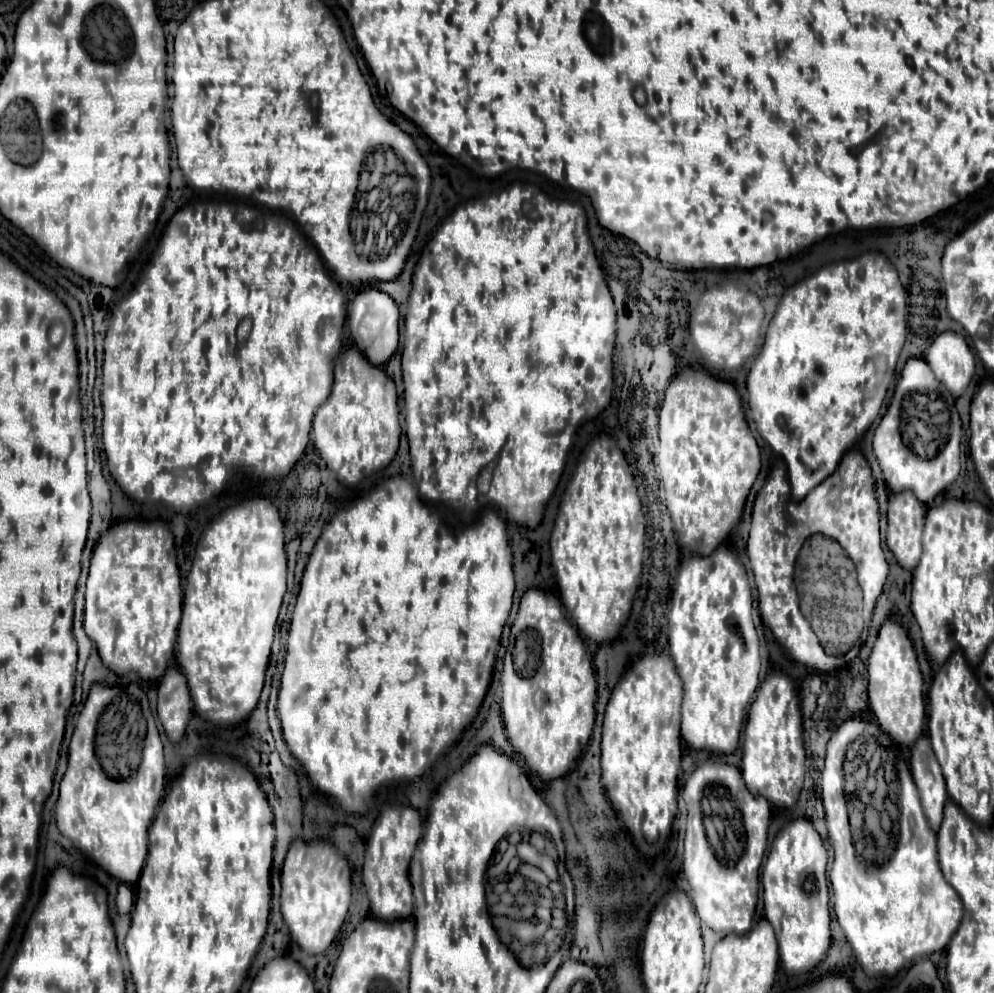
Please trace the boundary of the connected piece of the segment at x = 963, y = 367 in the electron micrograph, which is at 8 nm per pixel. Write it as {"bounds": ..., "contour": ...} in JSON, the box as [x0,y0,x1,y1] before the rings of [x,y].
{"bounds":[926,330,974,394],"contour":[[[946,330],[936,336],[926,350],[926,360],[934,376],[952,392],[962,394],[974,374],[974,354],[958,332]]]}

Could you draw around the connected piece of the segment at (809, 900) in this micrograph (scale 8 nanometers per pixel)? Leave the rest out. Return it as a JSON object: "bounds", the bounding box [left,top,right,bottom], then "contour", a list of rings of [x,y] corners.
{"bounds":[762,818,832,974],"contour":[[[808,818],[788,820],[776,834],[762,870],[764,914],[778,940],[780,962],[788,974],[804,974],[826,954],[832,932],[828,916],[826,848]]]}

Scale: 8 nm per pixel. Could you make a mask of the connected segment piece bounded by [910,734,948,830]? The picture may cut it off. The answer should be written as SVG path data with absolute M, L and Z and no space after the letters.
M920 734L920 738L910 748L910 766L928 824L932 826L932 830L938 830L942 820L942 808L948 800L948 794L940 764L936 762L936 754L926 734Z

